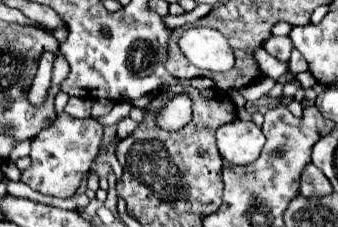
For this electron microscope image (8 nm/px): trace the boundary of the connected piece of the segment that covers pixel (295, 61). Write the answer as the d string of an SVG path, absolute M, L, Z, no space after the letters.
M293 50L291 58L289 58L289 70L293 74L299 74L299 72L305 72L307 70L307 62L303 60L303 56L297 50Z

